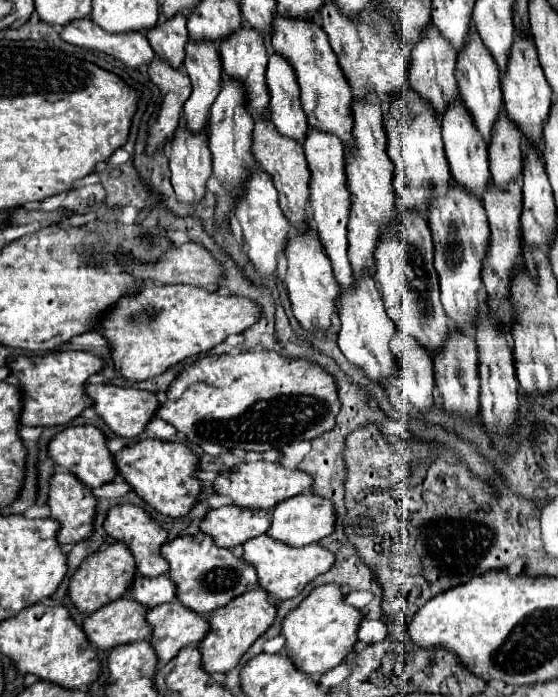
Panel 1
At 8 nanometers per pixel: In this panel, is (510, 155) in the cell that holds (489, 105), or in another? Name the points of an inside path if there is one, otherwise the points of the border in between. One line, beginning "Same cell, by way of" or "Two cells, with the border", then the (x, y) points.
Two cells, with the border (488, 143), (491, 139), (491, 130), (493, 129), (493, 126), (496, 124), (497, 116), (499, 115), (501, 108), (503, 107)

